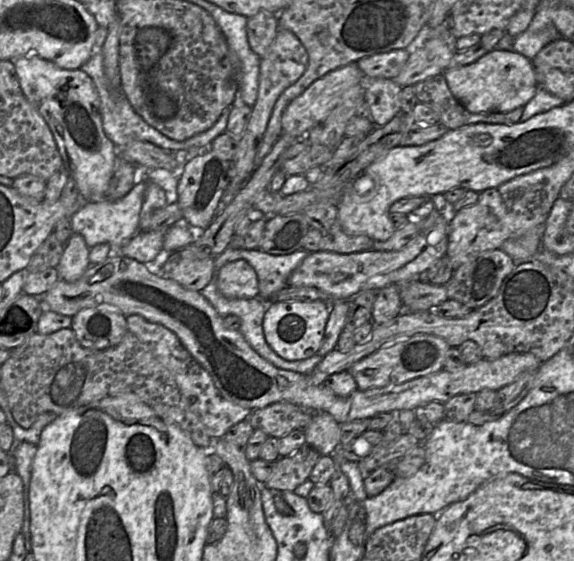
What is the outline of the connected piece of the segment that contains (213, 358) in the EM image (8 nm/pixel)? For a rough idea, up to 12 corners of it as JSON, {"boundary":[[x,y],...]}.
{"boundary":[[113,252],[45,308],[101,304],[175,333],[226,399],[339,424],[497,391],[543,363],[484,358],[340,397],[280,369],[200,291]]}

